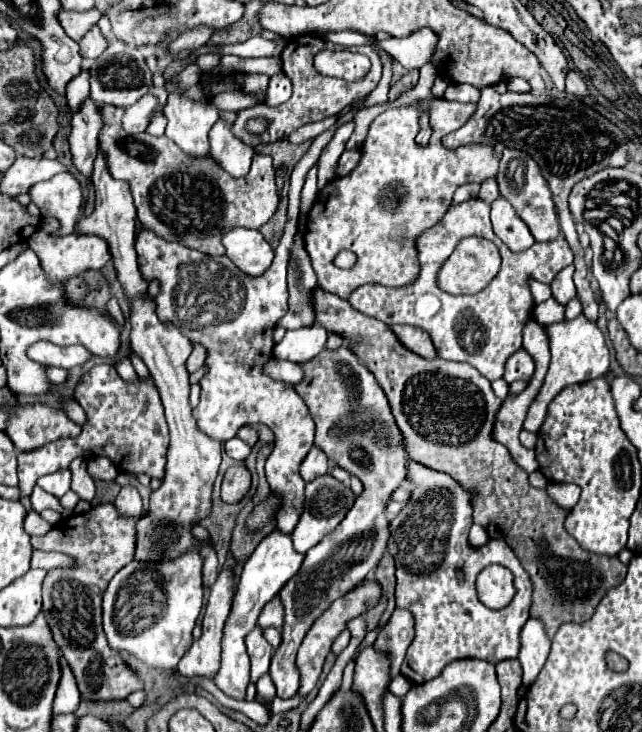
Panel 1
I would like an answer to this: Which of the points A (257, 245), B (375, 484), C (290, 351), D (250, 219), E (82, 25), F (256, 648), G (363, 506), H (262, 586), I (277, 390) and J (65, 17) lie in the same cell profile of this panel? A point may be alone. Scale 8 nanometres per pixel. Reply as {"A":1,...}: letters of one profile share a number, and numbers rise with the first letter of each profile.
{"A":1,"B":2,"C":3,"D":4,"E":5,"F":6,"G":2,"H":7,"I":8,"J":5}

